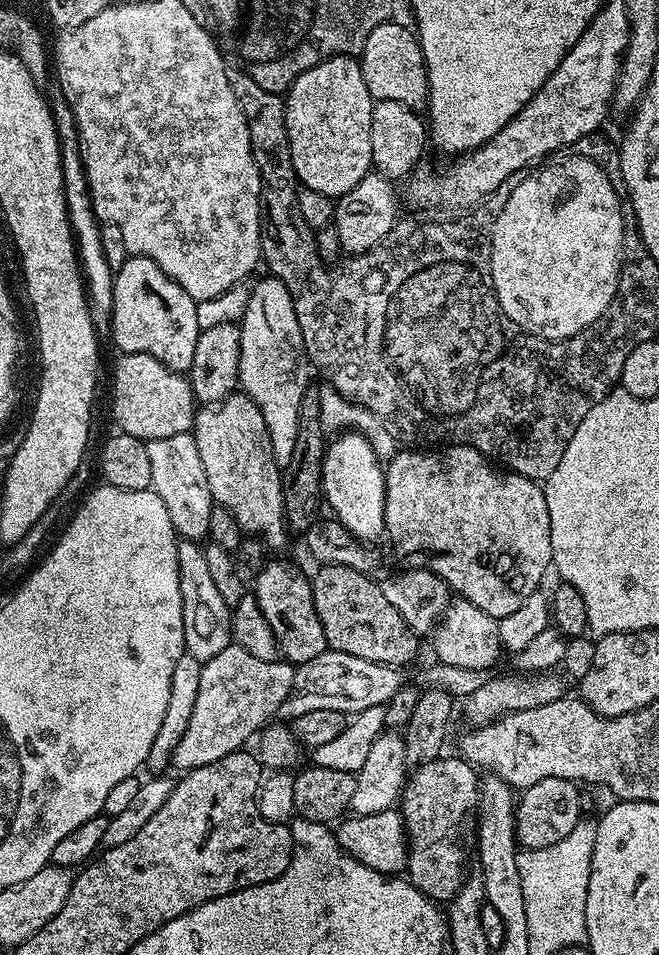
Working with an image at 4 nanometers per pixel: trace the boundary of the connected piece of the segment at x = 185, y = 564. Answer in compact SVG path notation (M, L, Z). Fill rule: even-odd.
M180 540L176 546L176 569L182 590L182 626L184 627L184 646L187 655L202 662L222 654L232 639L232 608L222 600L221 593L214 586L213 578L206 566L203 547L194 540Z

